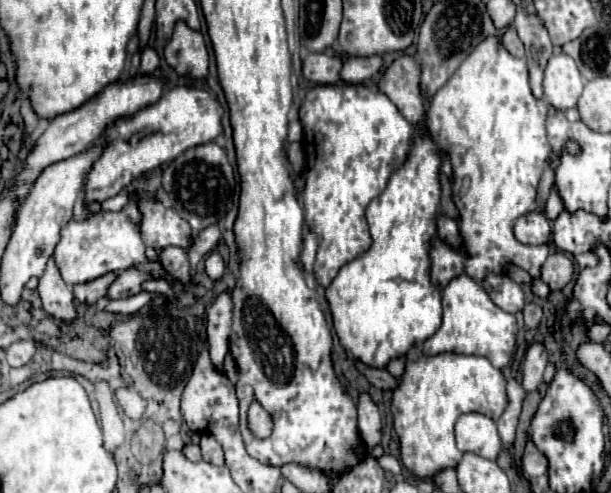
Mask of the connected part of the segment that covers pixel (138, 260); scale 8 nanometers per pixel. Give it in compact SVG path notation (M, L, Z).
M132 200L120 212L100 210L90 220L84 220L84 222L70 220L68 226L62 228L60 242L54 250L54 260L62 278L68 284L80 284L80 282L94 280L106 272L122 272L126 268L138 268L152 276L142 284L142 290L148 290L160 296L174 296L174 282L168 278L168 272L160 266L160 262L146 258L146 252L144 252L146 248L138 232L140 220L142 220L142 214L136 202Z

